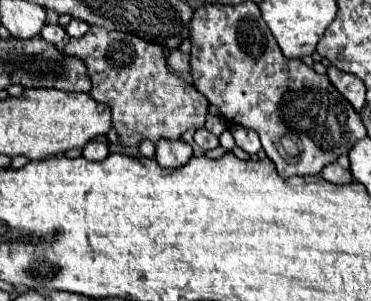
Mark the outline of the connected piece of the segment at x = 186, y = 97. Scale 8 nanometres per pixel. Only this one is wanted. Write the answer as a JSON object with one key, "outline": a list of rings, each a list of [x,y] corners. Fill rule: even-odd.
{"outline":[[[91,26],[83,38],[69,40],[63,52],[87,62],[93,82],[89,94],[113,110],[113,128],[123,146],[139,146],[143,140],[157,144],[161,138],[179,140],[185,130],[201,128],[205,124],[209,108],[207,98],[203,98],[195,86],[167,70],[165,52],[159,44],[151,44],[135,34],[109,32]]]}

